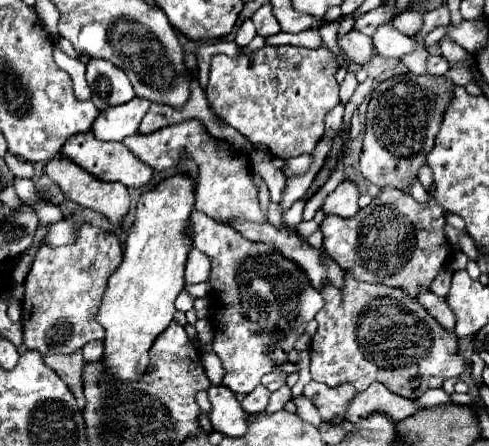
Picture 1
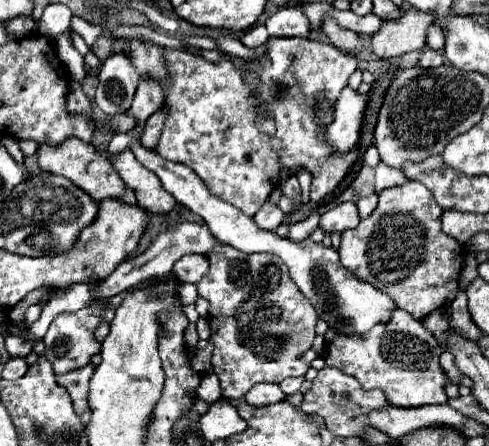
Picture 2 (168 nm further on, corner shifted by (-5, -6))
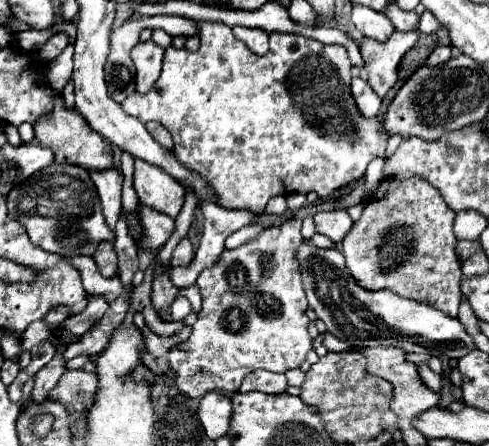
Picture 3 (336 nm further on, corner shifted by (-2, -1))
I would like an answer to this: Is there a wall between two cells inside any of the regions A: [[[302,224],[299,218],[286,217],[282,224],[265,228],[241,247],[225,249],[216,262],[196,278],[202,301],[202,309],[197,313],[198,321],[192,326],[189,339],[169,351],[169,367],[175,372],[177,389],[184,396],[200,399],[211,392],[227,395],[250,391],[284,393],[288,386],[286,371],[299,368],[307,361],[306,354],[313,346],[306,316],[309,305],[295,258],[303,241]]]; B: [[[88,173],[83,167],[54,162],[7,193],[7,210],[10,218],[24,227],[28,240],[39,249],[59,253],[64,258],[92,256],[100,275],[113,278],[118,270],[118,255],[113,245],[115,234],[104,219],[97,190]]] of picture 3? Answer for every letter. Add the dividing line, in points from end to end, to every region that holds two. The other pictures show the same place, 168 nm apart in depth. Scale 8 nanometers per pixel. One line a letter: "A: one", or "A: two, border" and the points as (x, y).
A: two, border (285, 373), (264, 369), (252, 370), (241, 381), (238, 387), (239, 391)
B: two, border (113, 241), (103, 240), (90, 255)

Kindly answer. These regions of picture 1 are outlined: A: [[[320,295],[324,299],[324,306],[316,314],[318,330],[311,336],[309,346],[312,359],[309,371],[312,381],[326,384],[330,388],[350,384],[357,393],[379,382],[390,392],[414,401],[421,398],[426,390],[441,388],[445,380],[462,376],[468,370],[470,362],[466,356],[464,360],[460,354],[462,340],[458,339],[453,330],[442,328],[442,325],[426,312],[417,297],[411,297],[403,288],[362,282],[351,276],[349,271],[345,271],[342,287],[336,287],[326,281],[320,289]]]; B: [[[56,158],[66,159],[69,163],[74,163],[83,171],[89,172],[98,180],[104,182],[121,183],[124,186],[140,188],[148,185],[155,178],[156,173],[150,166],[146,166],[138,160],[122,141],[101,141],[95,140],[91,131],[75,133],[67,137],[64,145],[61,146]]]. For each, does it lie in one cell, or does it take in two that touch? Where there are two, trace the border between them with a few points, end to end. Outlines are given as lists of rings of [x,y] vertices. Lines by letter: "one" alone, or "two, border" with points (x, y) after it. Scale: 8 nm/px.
A: one
B: one

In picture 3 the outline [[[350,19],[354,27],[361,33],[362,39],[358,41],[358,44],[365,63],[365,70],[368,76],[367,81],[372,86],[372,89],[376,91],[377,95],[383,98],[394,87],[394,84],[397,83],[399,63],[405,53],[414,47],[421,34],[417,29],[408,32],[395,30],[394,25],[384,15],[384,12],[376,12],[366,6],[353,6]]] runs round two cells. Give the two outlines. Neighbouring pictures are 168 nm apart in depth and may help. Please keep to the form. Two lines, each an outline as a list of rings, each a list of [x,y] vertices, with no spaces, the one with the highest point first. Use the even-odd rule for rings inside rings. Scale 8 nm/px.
[[[353,6],[350,19],[354,27],[360,31],[362,38],[383,42],[395,31],[394,25],[384,12],[376,12],[366,6]]]
[[[417,29],[408,32],[395,30],[387,41],[380,42],[370,38],[358,41],[368,76],[367,81],[380,98],[397,83],[399,63],[420,36]]]

